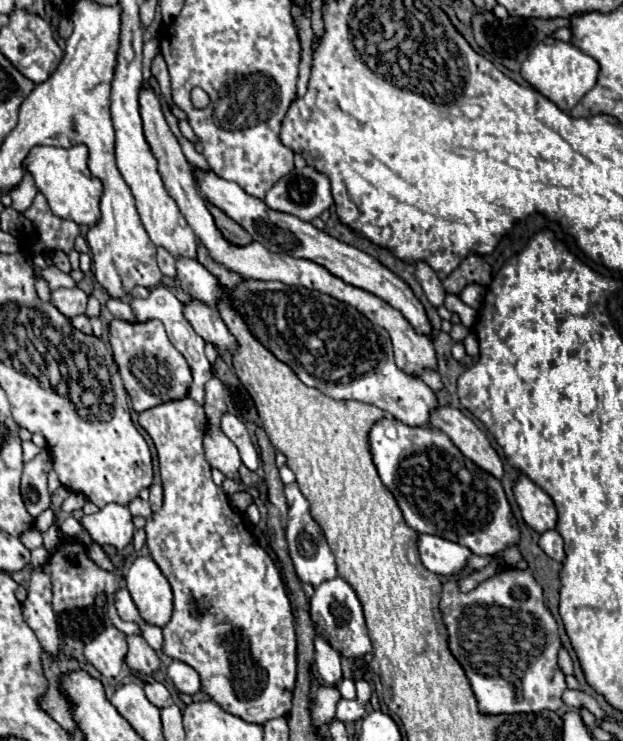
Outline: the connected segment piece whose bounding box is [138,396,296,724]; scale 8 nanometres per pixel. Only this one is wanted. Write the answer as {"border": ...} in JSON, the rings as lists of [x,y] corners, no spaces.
{"border":[[[186,396],[184,400],[172,400],[168,404],[160,404],[156,408],[150,408],[146,412],[140,412],[138,416],[140,426],[150,434],[156,450],[158,450],[158,464],[160,464],[160,480],[162,480],[162,488],[164,488],[164,506],[160,512],[152,514],[146,520],[144,532],[146,532],[146,544],[150,550],[150,556],[156,560],[158,568],[162,570],[162,574],[168,578],[172,592],[174,592],[174,612],[170,622],[162,628],[164,630],[164,644],[162,644],[162,652],[168,654],[174,660],[182,660],[186,664],[190,664],[202,680],[202,690],[226,712],[250,722],[250,724],[264,724],[272,718],[280,718],[280,716],[288,716],[290,708],[292,708],[292,694],[294,694],[294,686],[296,686],[296,636],[294,636],[294,616],[292,616],[292,608],[290,608],[290,600],[286,596],[286,588],[282,584],[280,572],[276,570],[272,558],[264,552],[264,548],[260,548],[254,538],[250,536],[242,516],[232,510],[232,506],[228,504],[226,494],[220,490],[220,486],[216,486],[212,482],[210,476],[210,464],[204,458],[204,448],[202,448],[202,438],[204,438],[204,430],[206,430],[206,414],[204,408],[200,404],[196,404],[190,396]]]}

